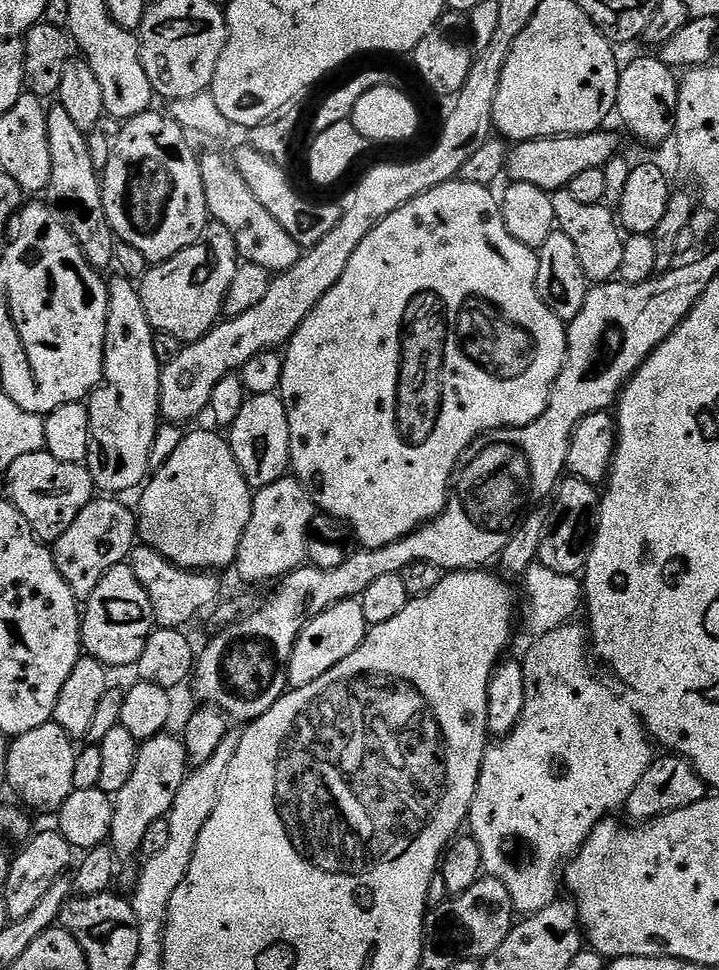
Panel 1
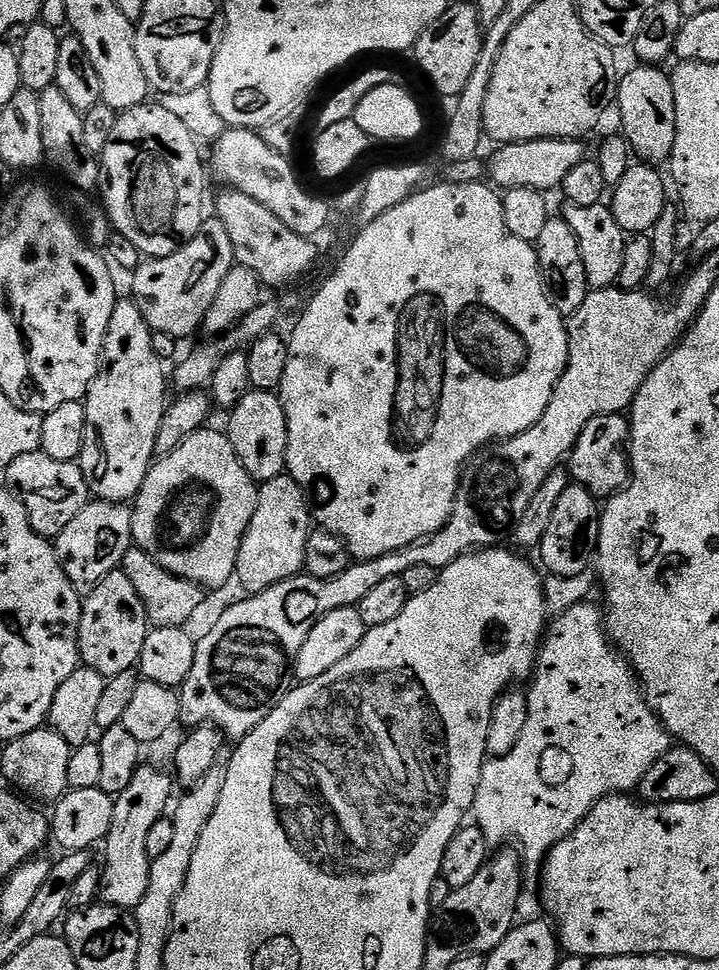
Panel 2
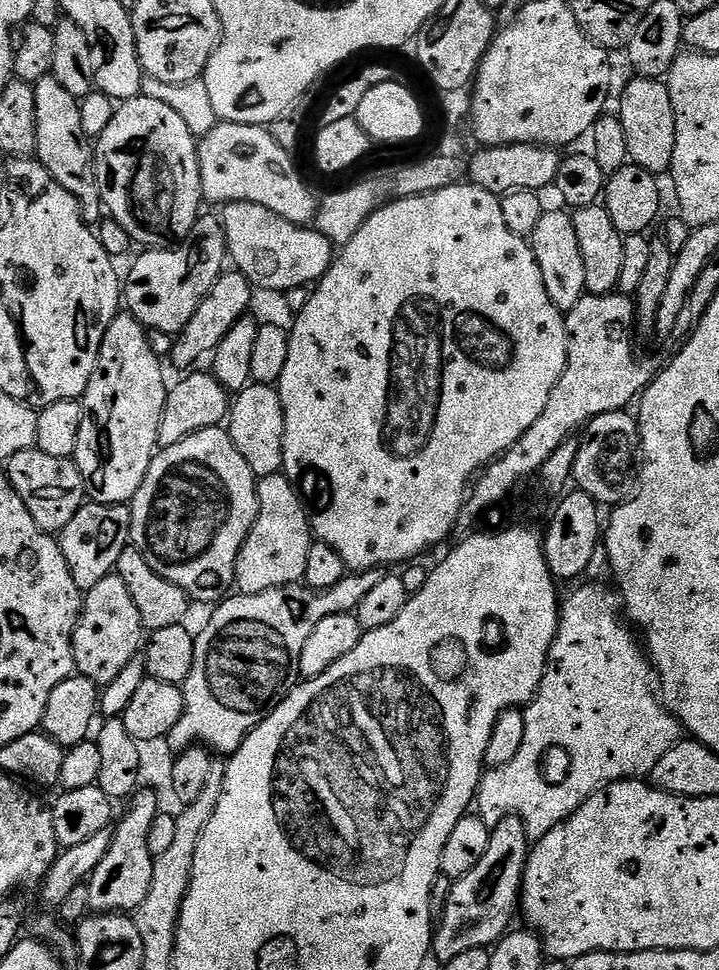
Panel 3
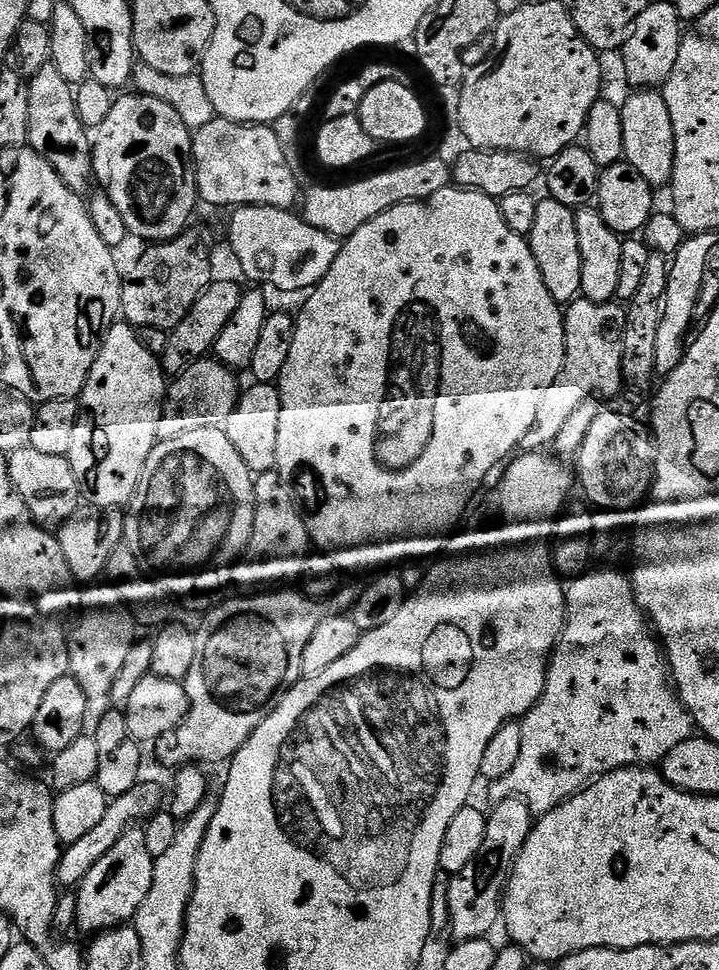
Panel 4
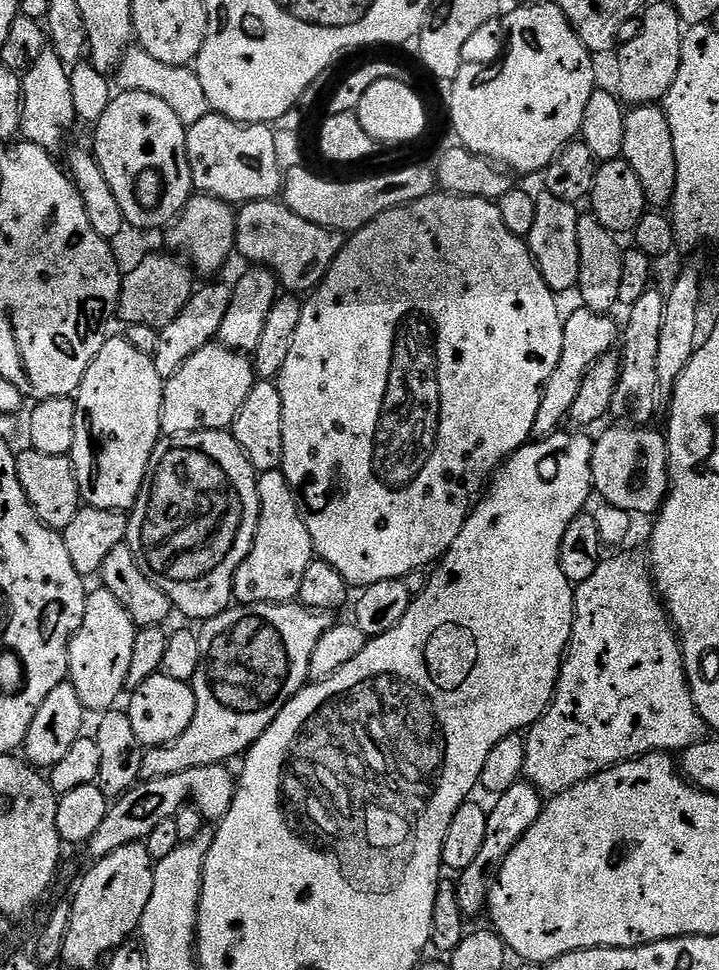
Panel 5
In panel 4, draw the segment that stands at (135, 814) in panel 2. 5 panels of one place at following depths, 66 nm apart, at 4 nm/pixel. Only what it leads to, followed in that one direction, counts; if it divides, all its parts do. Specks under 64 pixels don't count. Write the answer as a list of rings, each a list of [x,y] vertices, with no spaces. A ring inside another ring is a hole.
[[[130,826],[78,886],[76,928],[99,934],[135,921],[138,906],[142,906],[146,894],[150,894],[153,880],[154,857],[146,850],[146,834],[143,827]]]

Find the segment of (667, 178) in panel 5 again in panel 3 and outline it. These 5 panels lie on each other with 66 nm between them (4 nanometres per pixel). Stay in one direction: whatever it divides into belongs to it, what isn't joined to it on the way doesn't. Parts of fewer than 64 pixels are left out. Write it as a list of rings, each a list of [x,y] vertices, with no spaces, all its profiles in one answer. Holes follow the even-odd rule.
[[[651,76],[632,78],[620,96],[618,115],[622,122],[622,130],[626,130],[629,161],[653,174],[667,173],[672,166],[676,141],[674,106],[670,102],[667,83],[663,79]]]

